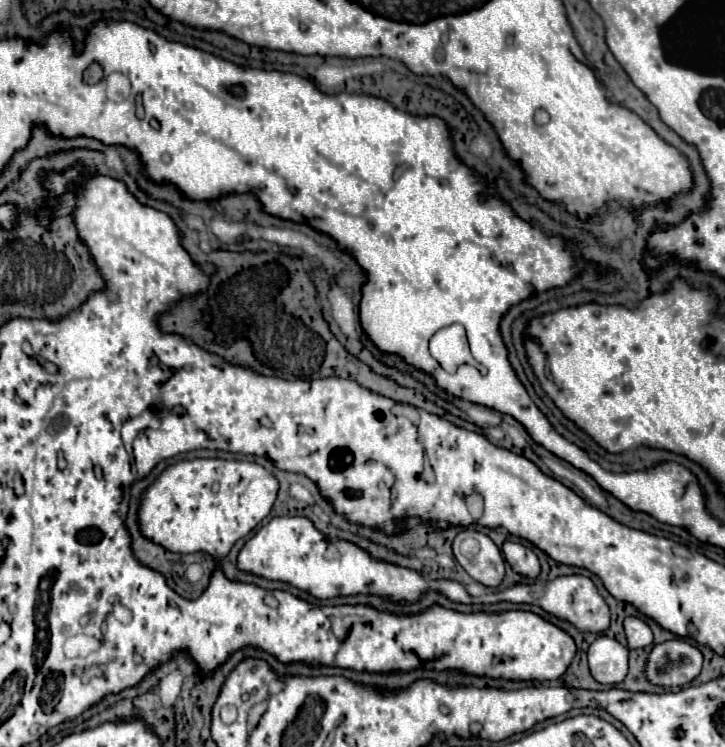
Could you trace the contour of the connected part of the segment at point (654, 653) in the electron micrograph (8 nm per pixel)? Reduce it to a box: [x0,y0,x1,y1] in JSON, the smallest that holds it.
[646,640,702,688]

